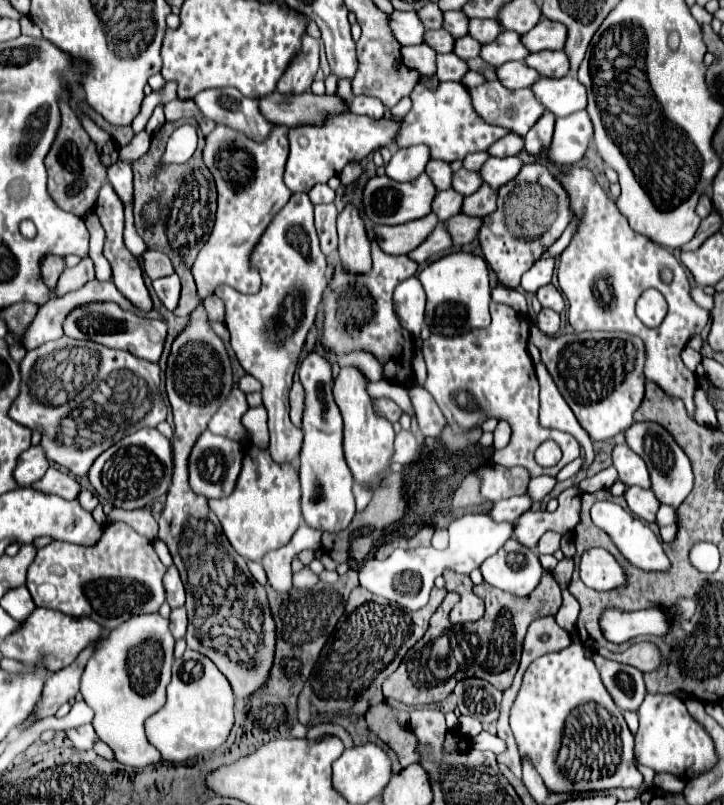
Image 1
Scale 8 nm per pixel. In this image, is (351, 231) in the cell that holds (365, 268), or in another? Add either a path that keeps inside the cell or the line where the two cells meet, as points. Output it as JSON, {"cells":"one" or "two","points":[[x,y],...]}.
{"cells":"one","points":[[360,249]]}

